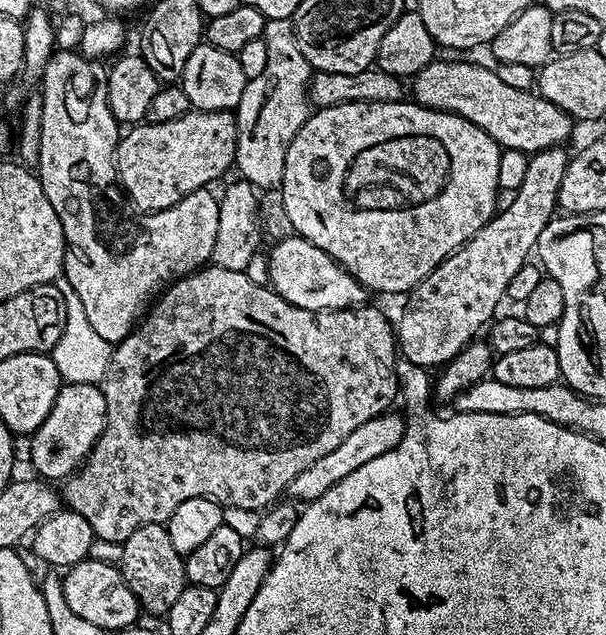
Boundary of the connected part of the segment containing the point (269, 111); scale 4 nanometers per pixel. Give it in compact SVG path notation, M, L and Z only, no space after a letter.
M289 19L265 20L266 67L262 75L249 77L248 86L234 110L236 118L236 160L234 169L243 180L257 190L277 188L286 171L286 151L294 143L294 135L310 116L308 82L314 72L306 55L296 42L296 32Z

